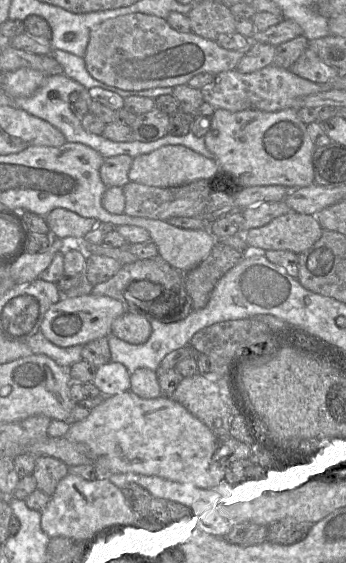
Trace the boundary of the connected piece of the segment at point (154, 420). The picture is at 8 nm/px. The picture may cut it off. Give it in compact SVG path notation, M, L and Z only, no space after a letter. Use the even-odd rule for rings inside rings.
M130 390L107 396L88 417L71 424L65 438L88 447L95 456L94 468L97 479L108 478L114 474L131 473L160 477L177 483L189 483L200 489L220 491L220 481L227 469L215 462L219 439L205 424L173 398L159 396L153 399L143 399Z

